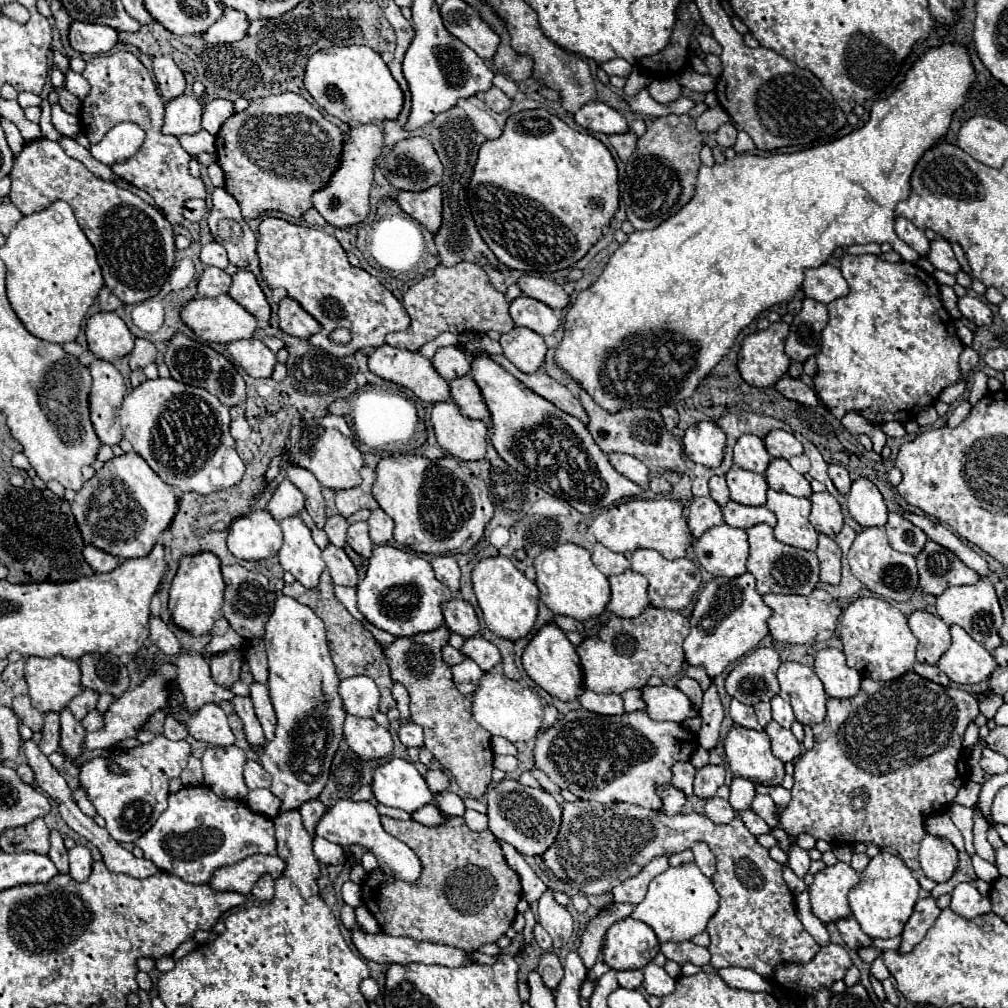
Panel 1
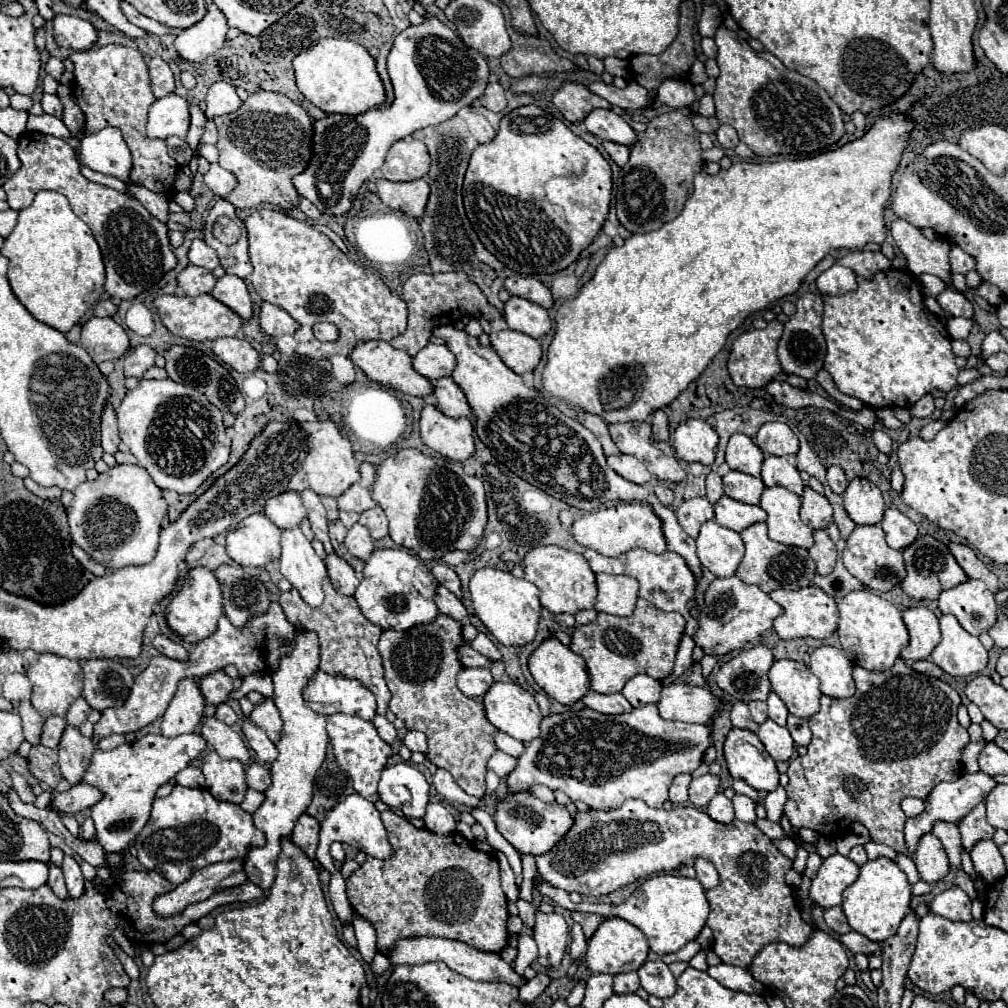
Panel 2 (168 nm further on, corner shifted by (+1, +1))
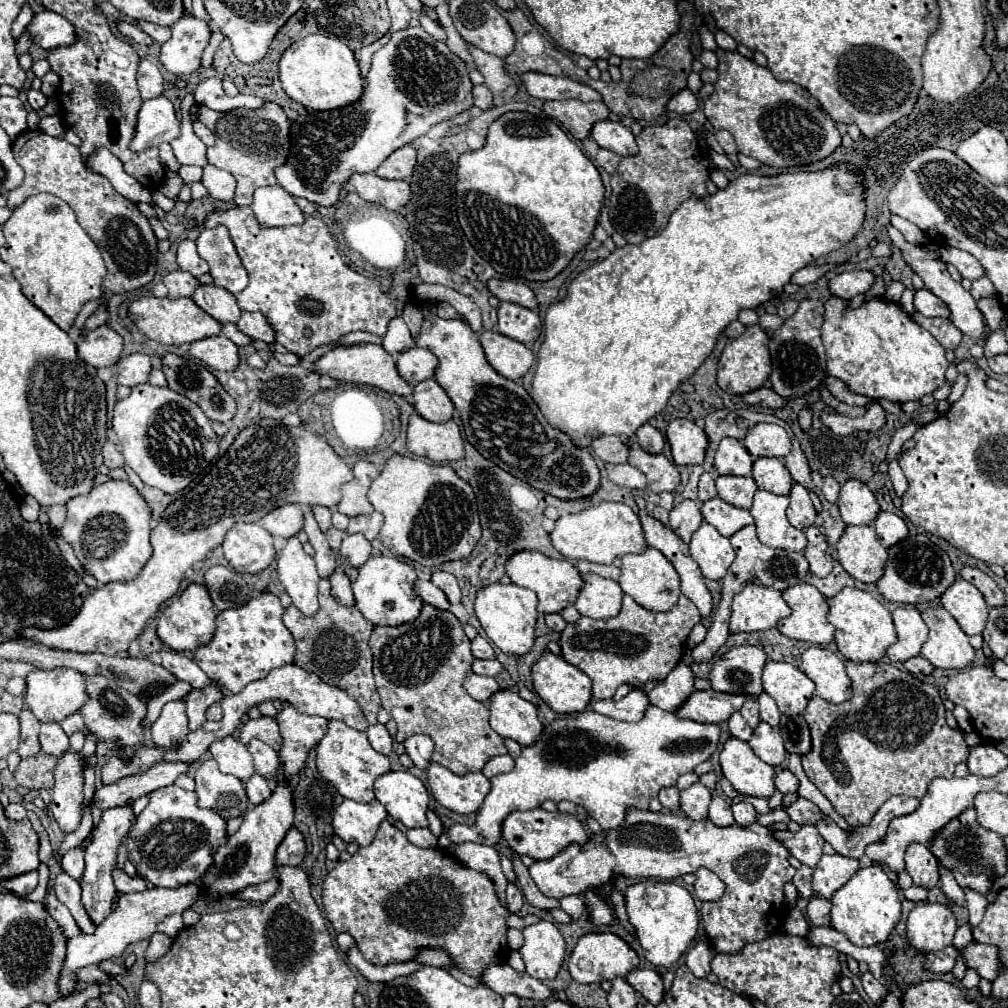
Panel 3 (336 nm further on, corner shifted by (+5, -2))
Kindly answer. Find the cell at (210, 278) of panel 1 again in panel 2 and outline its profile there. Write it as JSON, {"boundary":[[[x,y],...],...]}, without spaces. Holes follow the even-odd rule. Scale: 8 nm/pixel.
{"boundary":[[[188,265],[184,271],[180,271],[176,281],[186,295],[204,295],[210,293],[212,287],[216,285],[216,277],[212,275],[212,271],[196,265]]]}

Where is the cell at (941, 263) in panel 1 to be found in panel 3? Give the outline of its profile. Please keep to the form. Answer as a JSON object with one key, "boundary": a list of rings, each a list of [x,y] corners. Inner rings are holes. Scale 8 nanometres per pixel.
{"boundary":[[[942,246],[940,256],[944,258],[944,262],[956,266],[956,270],[968,280],[976,280],[976,278],[984,276],[984,270],[978,264],[978,260],[964,250],[958,250],[958,248],[952,248],[952,246]]]}

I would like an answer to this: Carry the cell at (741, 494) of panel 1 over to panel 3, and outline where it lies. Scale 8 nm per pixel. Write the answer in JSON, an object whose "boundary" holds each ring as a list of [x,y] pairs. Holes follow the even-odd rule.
{"boundary":[[[718,476],[716,488],[722,500],[738,508],[750,508],[754,492],[758,490],[756,482],[744,476]]]}

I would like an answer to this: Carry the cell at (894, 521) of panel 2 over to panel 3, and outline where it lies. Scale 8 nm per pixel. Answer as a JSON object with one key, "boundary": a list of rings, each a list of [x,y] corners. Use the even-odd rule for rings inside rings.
{"boundary":[[[880,512],[874,520],[874,530],[880,536],[884,548],[890,548],[908,536],[908,526],[904,518],[894,512]]]}

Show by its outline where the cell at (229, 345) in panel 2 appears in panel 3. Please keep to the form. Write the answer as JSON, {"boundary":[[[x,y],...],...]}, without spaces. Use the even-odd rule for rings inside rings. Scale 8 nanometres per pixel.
{"boundary":[[[224,334],[194,342],[190,346],[190,354],[214,370],[230,372],[236,370],[240,364],[238,346],[232,340],[228,340]]]}

